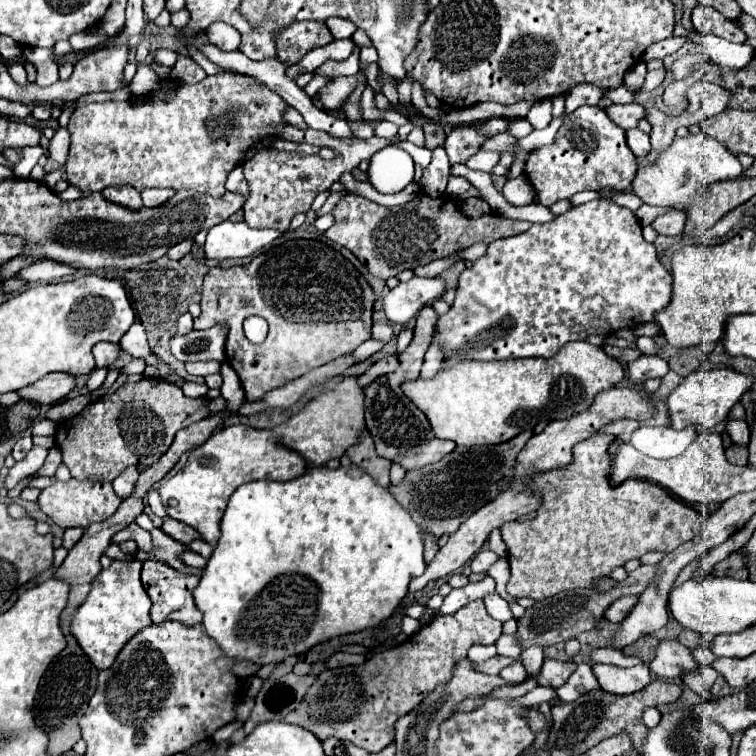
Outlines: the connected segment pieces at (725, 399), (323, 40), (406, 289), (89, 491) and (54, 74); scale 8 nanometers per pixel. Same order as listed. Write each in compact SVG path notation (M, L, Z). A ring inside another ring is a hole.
M698 370L688 374L666 398L666 408L670 416L670 426L674 430L682 430L690 424L702 426L704 430L712 430L718 422L728 418L730 408L740 400L740 396L752 386L752 378L740 374L736 370Z
M292 22L290 26L274 32L278 58L288 66L300 62L308 50L326 46L332 40L334 38L324 22Z
M418 278L402 282L384 296L384 314L392 324L406 326L416 314L432 304L438 296L444 294L444 282L440 278Z
M70 478L66 482L56 480L52 486L44 488L40 492L40 498L38 498L40 510L46 516L50 516L54 520L54 524L58 524L62 528L72 528L72 526L88 528L88 524L92 524L92 522L106 520L108 516L112 516L116 512L120 502L122 502L122 498L116 496L116 492L114 492L110 482L78 480L78 478Z
M24 48L24 56L36 66L36 84L50 86L58 80L58 62L52 48Z

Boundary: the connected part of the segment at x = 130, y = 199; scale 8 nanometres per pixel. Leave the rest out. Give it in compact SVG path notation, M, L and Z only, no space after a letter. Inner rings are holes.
M108 186L102 190L102 196L116 202L116 204L122 204L122 206L128 206L128 208L142 208L142 198L140 198L140 192L132 186Z

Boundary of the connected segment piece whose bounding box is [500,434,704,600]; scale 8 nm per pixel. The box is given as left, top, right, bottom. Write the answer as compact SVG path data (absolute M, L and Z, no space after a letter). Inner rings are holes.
M594 434L572 448L574 460L568 466L552 468L532 476L528 488L542 498L536 518L526 522L508 522L500 528L512 570L506 586L510 596L544 600L562 590L592 588L592 582L596 578L608 576L612 568L624 566L632 558L642 558L646 552L672 552L684 540L690 540L696 534L696 528L700 528L700 520L704 520L704 516L684 502L672 498L654 482L634 478L625 480L620 486L610 486L608 444L612 440L612 434Z

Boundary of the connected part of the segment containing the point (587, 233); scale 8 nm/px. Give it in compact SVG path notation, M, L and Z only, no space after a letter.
M600 198L600 200L592 200L592 202L586 202L586 204L580 204L580 206L572 208L572 210L568 210L566 214L556 216L554 220L550 220L546 224L532 224L524 234L492 242L488 246L488 252L480 260L476 260L470 270L466 268L460 274L456 300L454 300L452 308L448 310L448 314L444 314L438 320L434 340L438 340L442 344L444 358L448 360L448 364L456 364L458 360L464 360L464 358L472 358L472 360L506 360L506 358L530 358L530 356L552 358L552 354L556 354L560 350L560 346L566 344L566 342L586 340L590 334L606 336L606 334L612 334L612 332L620 330L622 326L634 328L638 324L652 322L654 320L654 312L658 312L660 308L664 308L668 304L670 292L672 292L672 276L660 264L654 244L648 244L642 238L642 226L640 226L636 214L632 210L626 210L626 208L620 208L620 206L612 204L610 200Z

